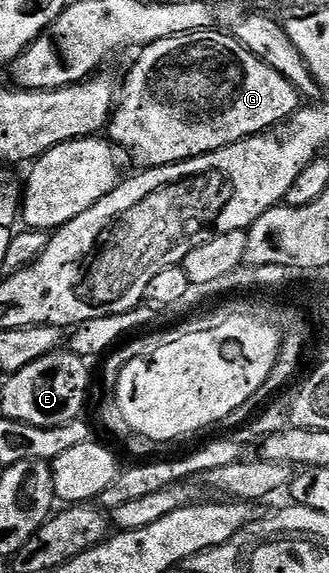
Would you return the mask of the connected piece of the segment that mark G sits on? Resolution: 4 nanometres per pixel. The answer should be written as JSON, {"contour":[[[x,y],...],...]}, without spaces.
{"contour":[[[219,28],[199,29],[193,33],[183,33],[182,35],[174,35],[166,39],[158,39],[139,50],[140,58],[133,63],[132,70],[129,71],[128,78],[124,81],[124,94],[122,92],[119,94],[118,104],[115,106],[114,112],[106,126],[107,140],[123,150],[125,154],[132,153],[133,159],[138,163],[137,166],[173,165],[203,153],[213,153],[222,147],[242,140],[244,137],[260,135],[273,127],[279,126],[287,121],[297,109],[301,108],[302,98],[299,91],[285,77],[278,75],[278,71],[274,71],[274,67],[266,67],[266,63],[262,63],[262,59],[250,55],[250,51],[246,51],[246,47],[242,47],[242,43],[238,43],[231,32],[220,32]]]}

